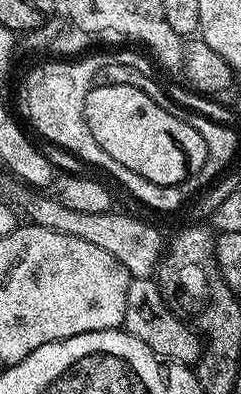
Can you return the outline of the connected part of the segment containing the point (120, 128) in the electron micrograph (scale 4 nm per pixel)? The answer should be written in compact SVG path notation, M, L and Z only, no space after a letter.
M120 81L94 85L87 93L85 116L95 141L115 157L115 161L135 169L139 177L147 177L156 185L175 185L199 173L207 159L207 145L199 137L196 126L159 109L147 93Z

